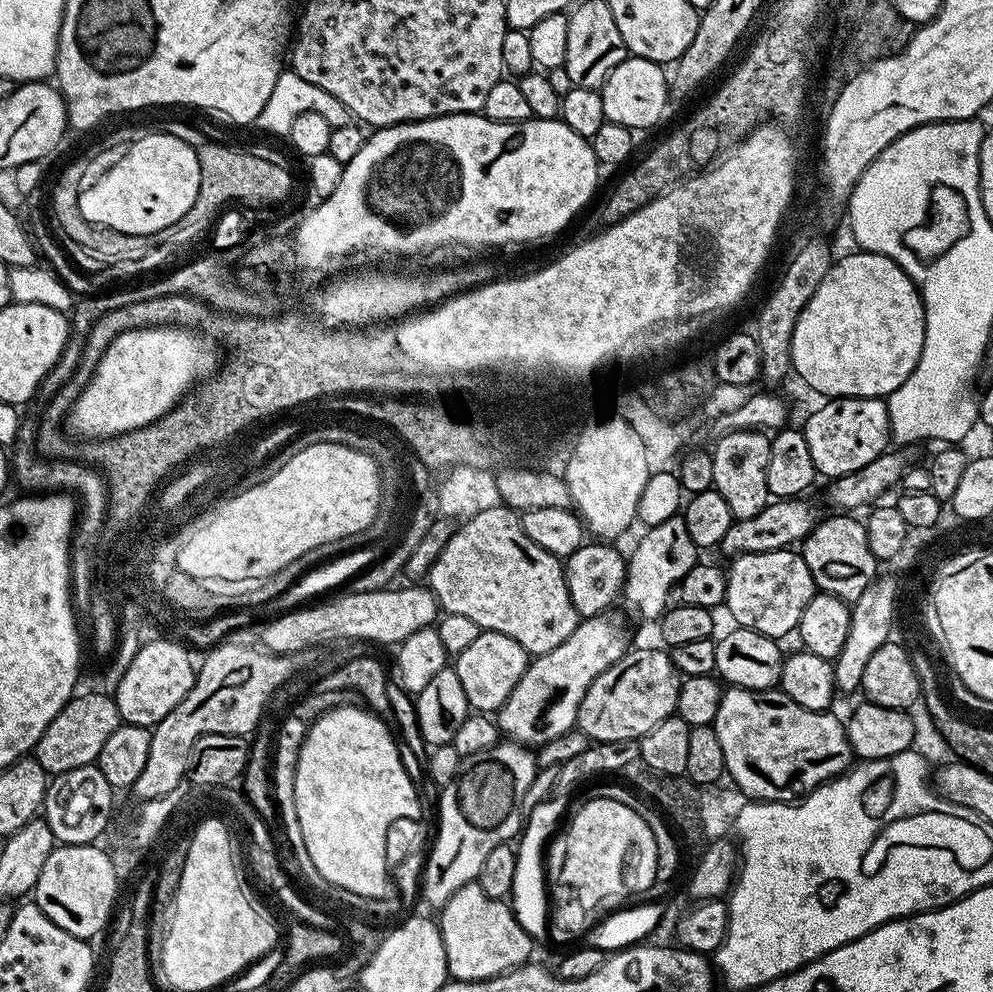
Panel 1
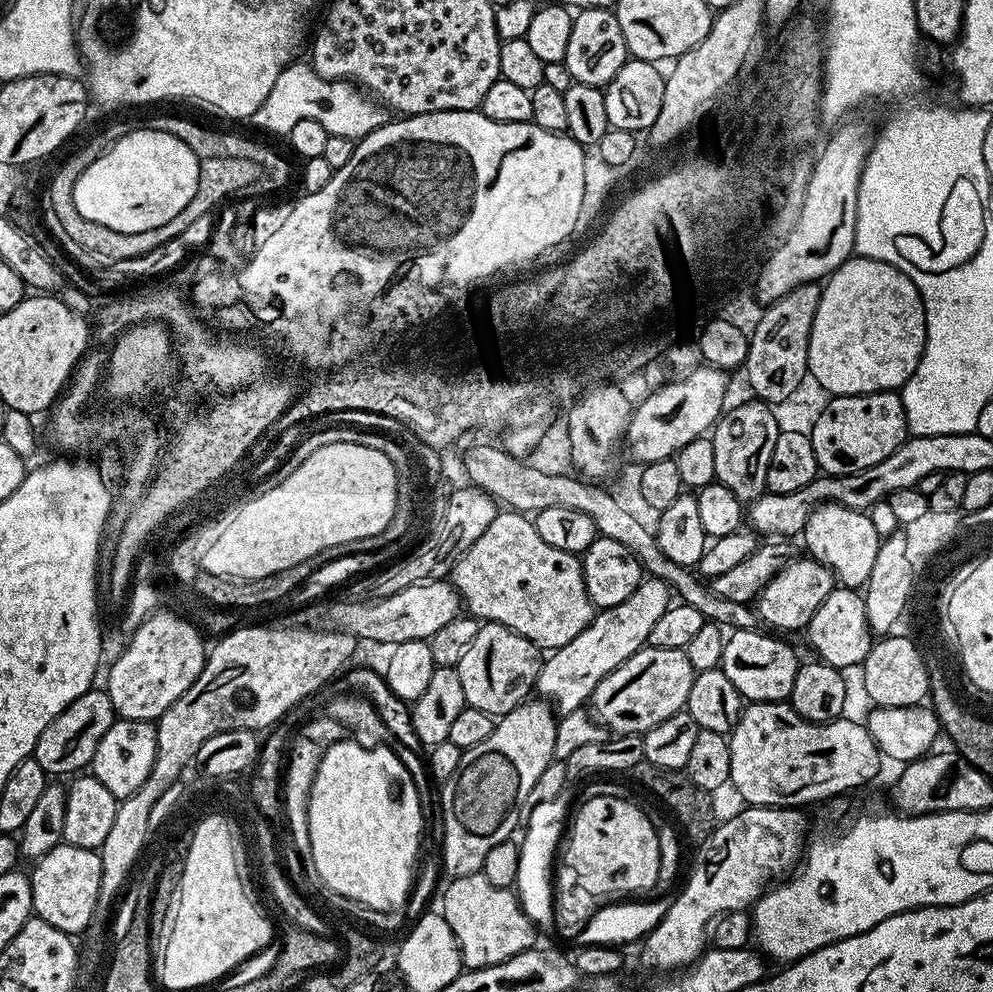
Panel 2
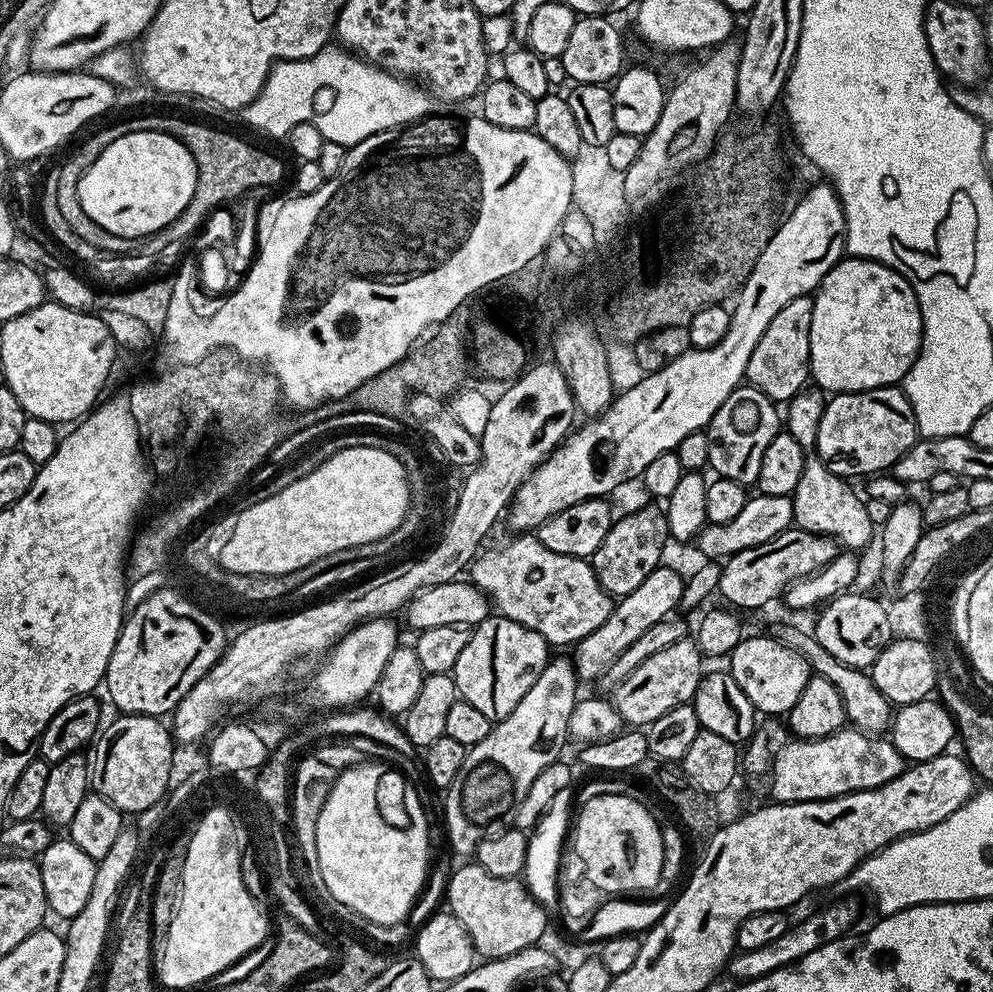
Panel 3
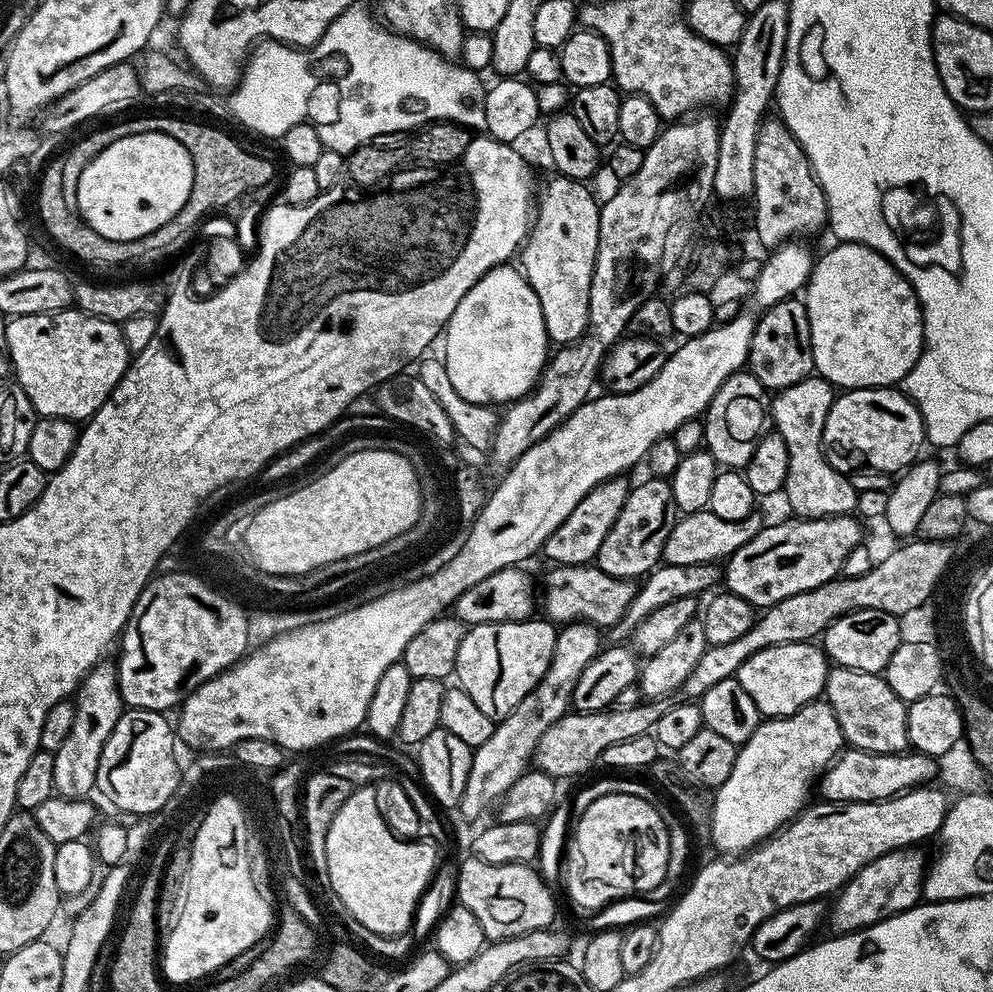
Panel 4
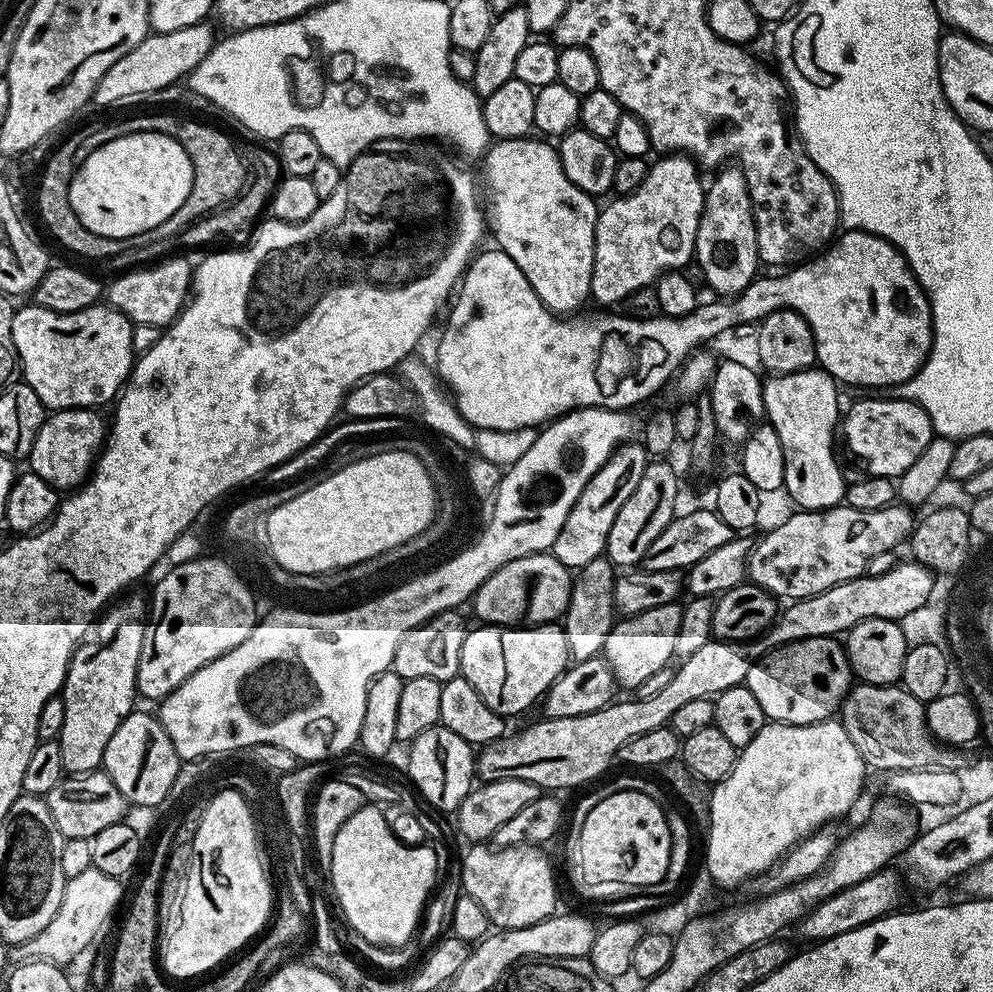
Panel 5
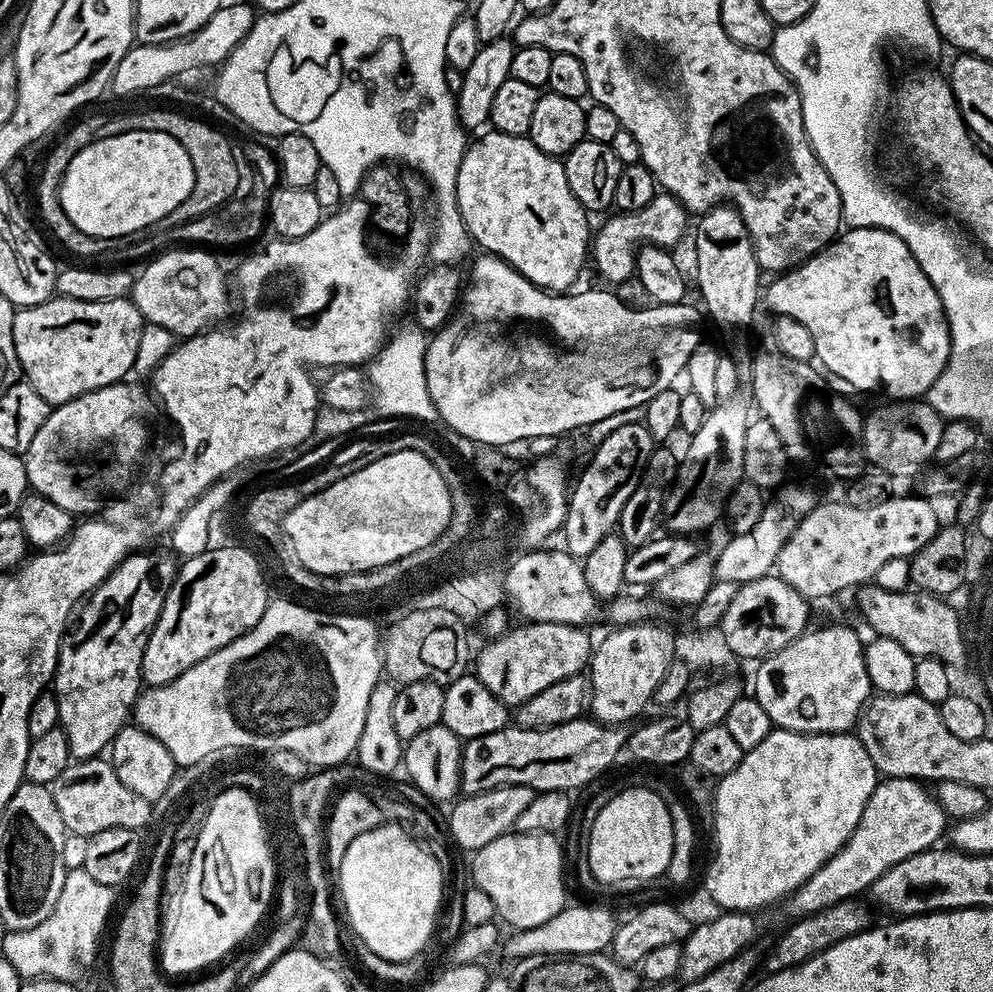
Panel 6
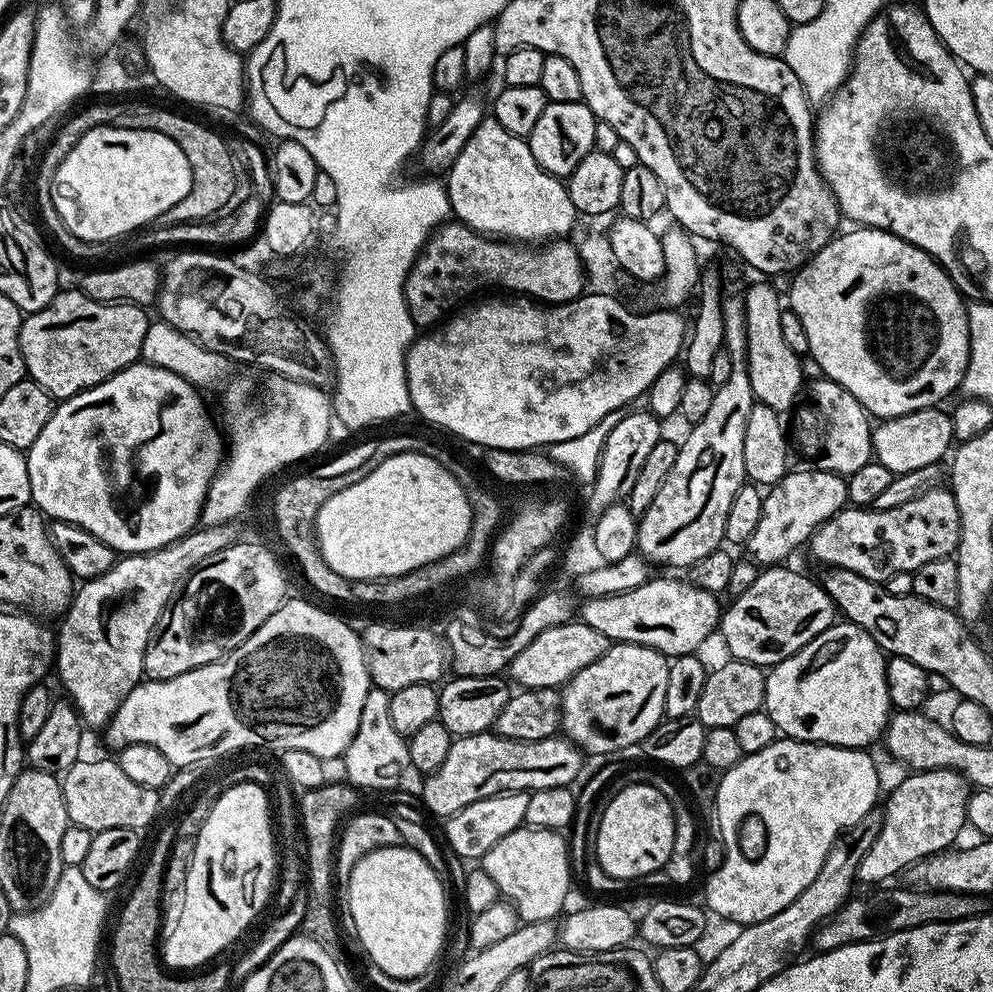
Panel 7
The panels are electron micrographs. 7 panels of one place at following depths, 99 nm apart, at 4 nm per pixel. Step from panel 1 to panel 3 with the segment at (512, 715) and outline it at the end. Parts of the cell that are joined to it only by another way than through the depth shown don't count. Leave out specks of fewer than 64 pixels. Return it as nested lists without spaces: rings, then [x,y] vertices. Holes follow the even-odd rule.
[[[661,566],[648,575],[646,582],[642,582],[638,590],[634,590],[628,596],[619,597],[610,618],[606,618],[606,622],[602,622],[598,630],[586,634],[586,638],[582,638],[579,644],[575,645],[574,663],[577,677],[581,681],[599,681],[605,670],[622,654],[622,650],[630,647],[640,635],[646,634],[650,626],[654,626],[669,614],[675,613],[672,611],[680,608],[685,583],[683,575],[680,577],[674,569]]]

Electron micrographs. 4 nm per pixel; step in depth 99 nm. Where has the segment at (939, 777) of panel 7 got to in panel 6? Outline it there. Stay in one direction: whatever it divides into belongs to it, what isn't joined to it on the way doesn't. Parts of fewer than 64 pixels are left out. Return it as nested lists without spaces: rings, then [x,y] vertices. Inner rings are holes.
[[[890,776],[881,779],[874,794],[870,794],[866,810],[862,810],[862,818],[850,838],[783,901],[782,909],[788,915],[787,919],[800,920],[803,916],[826,910],[843,900],[859,897],[867,893],[873,882],[890,870],[890,866],[898,866],[898,862],[939,845],[940,835],[943,832],[945,835],[950,817],[944,813],[935,795],[924,788],[927,787],[921,781],[910,778]]]

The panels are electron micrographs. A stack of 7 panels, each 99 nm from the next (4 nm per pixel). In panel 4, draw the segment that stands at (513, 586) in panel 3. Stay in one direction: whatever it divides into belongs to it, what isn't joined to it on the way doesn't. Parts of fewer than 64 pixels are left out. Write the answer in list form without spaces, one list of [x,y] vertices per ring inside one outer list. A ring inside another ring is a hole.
[[[561,564],[559,566],[549,567],[548,577],[544,580],[544,588],[542,584],[542,612],[549,621],[555,622],[557,625],[563,626],[573,622],[583,622],[585,624],[594,624],[601,630],[611,629],[623,616],[630,606],[630,602],[634,602],[638,584],[635,579],[623,580],[617,576],[606,574],[600,568],[589,566],[587,564]]]

